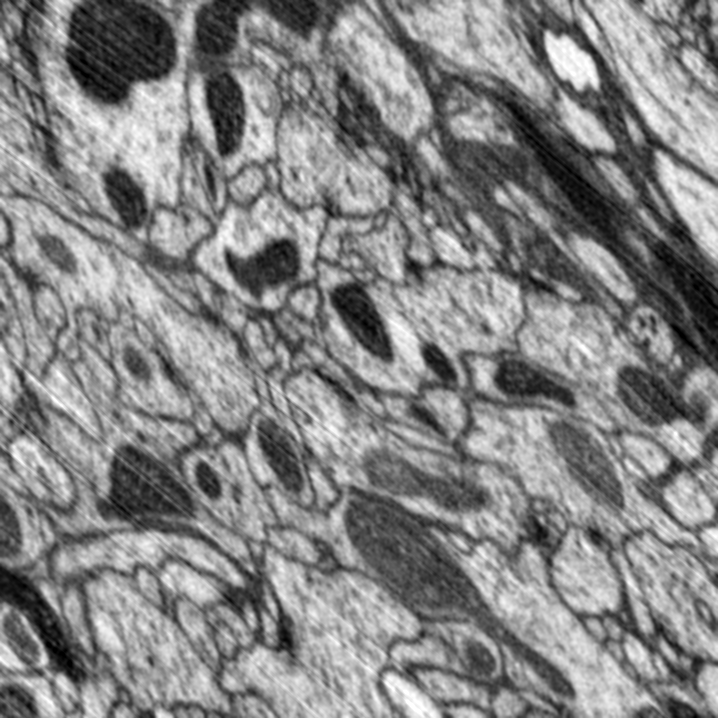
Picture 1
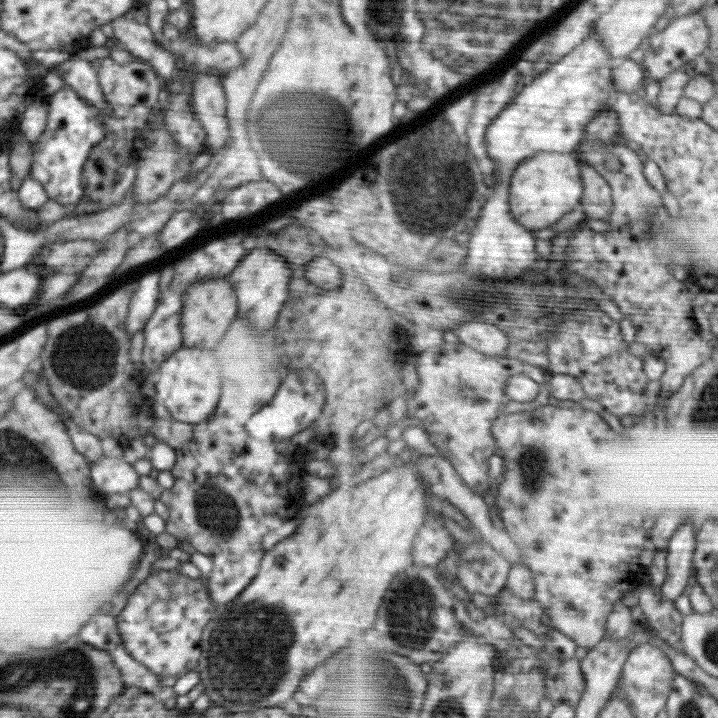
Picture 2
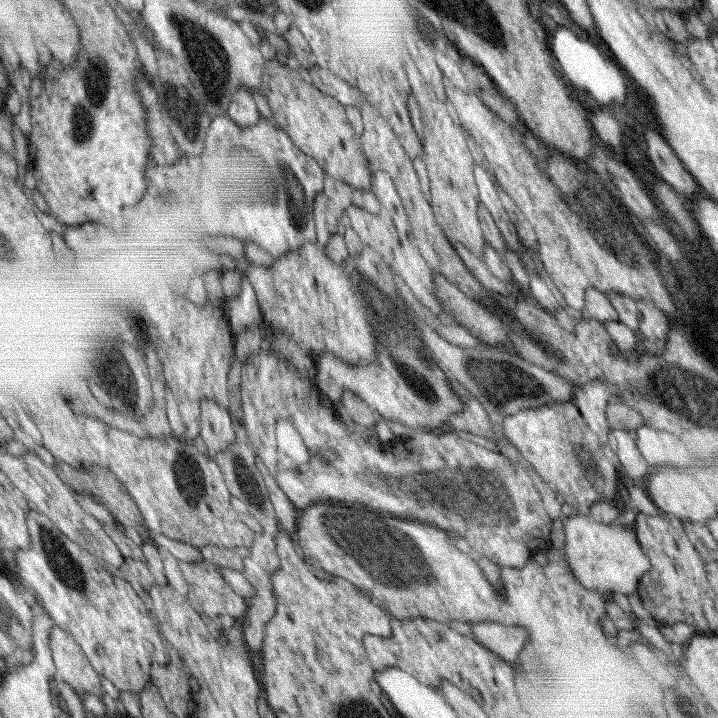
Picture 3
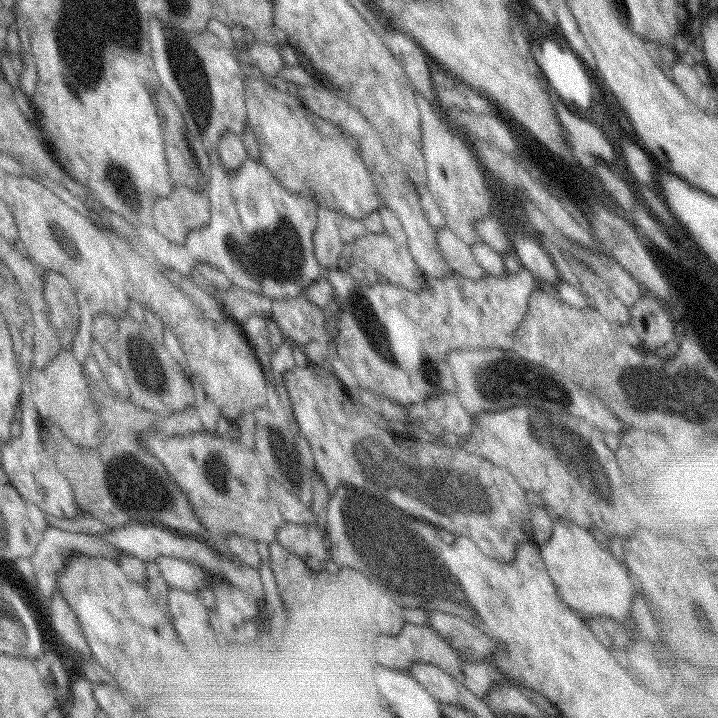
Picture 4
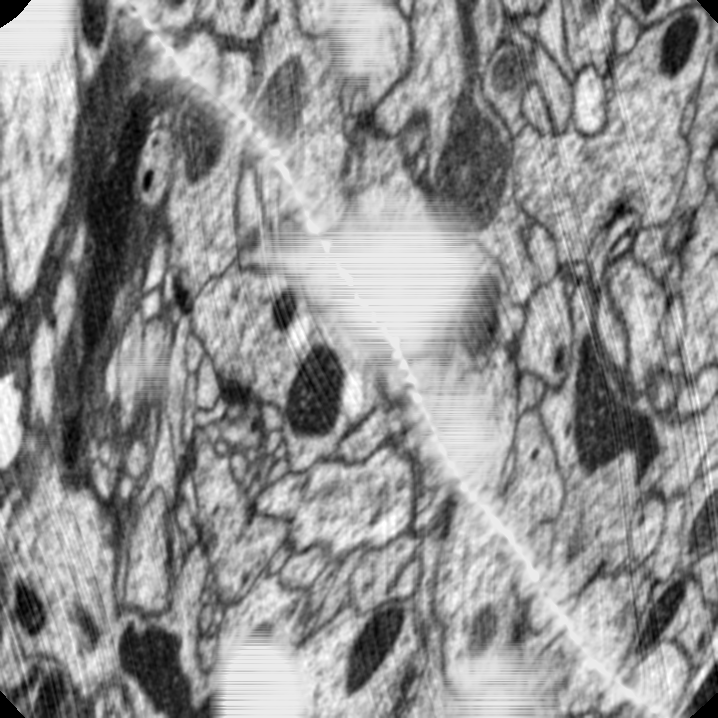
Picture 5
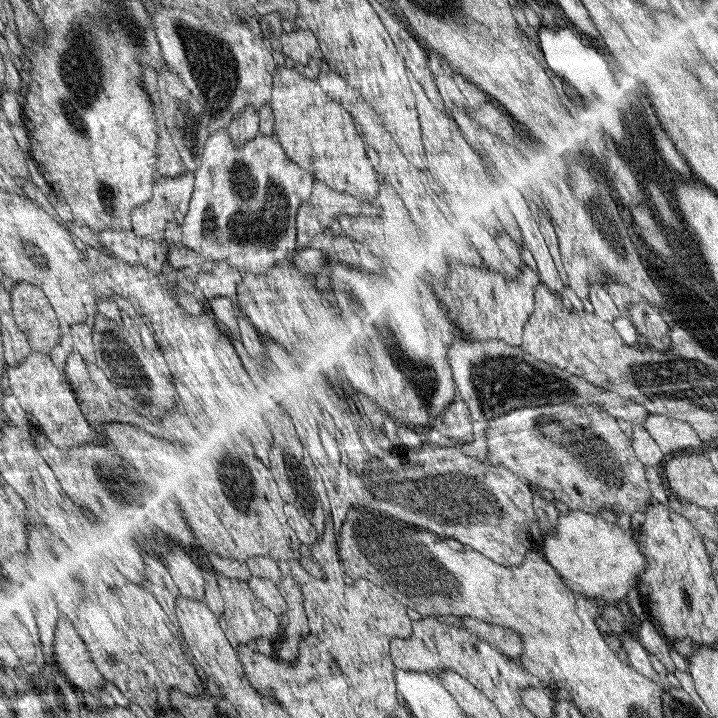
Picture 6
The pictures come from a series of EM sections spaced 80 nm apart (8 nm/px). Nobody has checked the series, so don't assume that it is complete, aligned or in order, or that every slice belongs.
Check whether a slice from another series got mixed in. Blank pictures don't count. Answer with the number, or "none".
2

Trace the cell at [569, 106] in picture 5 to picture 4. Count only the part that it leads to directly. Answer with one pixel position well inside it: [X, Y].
[436, 682]

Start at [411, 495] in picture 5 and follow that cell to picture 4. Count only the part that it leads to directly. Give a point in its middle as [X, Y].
[260, 238]

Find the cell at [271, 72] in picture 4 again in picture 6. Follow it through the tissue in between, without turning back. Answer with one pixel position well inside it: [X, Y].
[301, 46]

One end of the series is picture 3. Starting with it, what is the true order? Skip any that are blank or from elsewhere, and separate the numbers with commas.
3, 6, 4, 1, 5

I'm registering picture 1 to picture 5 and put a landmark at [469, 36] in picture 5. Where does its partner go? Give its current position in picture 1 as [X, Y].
[525, 655]

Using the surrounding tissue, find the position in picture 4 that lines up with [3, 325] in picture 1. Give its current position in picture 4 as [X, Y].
[21, 327]

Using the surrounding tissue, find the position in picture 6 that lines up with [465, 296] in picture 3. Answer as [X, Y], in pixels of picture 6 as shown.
[485, 285]

